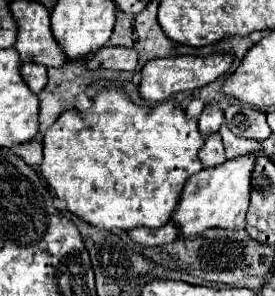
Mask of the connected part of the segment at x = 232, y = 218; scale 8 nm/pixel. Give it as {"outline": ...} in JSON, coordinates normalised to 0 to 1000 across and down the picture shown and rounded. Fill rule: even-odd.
{"outline":[[[869,527],[796,554],[789,568],[738,568],[702,588],[665,635],[644,709],[629,716],[629,743],[658,770],[665,804],[709,804],[753,770],[796,764],[825,777],[862,777],[891,764],[891,723],[905,703],[913,655],[913,588],[927,568],[927,527]]]}

